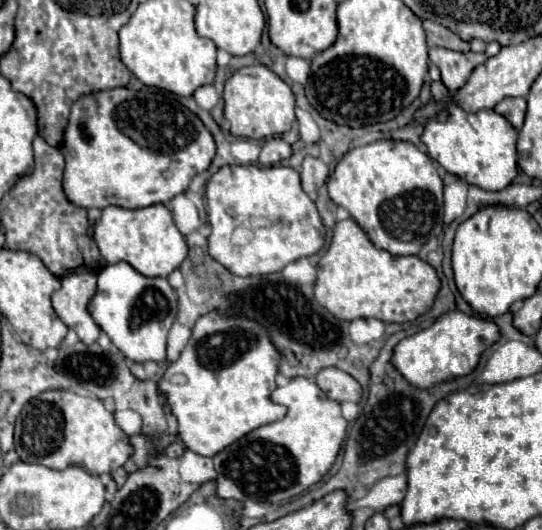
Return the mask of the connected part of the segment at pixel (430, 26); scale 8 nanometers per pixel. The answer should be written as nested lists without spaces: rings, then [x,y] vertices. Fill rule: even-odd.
[[[422,22],[424,30],[426,30],[426,38],[428,38],[428,46],[442,46],[448,50],[456,50],[456,52],[468,52],[470,44],[464,42],[458,34],[452,34],[448,28],[436,24],[436,22]]]

